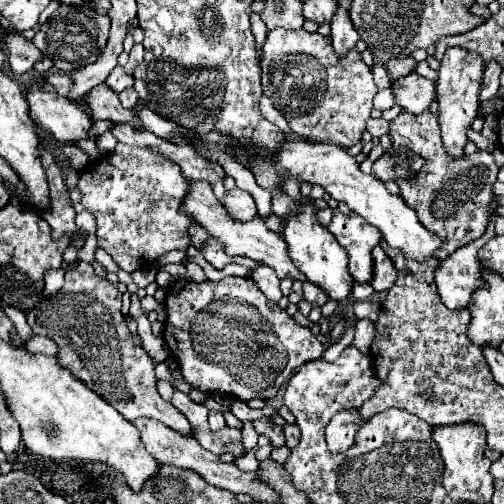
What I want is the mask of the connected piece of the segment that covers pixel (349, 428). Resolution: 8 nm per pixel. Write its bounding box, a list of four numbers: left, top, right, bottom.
[325,409,365,452]

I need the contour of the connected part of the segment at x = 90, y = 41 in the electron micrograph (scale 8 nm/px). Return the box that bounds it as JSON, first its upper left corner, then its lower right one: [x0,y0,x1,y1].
[32,4,110,72]

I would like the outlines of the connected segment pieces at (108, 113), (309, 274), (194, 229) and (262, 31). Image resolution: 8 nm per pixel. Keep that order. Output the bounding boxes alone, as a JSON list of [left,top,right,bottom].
[[84,84,140,126],[284,202,352,302],[188,224,208,248],[250,12,268,56]]

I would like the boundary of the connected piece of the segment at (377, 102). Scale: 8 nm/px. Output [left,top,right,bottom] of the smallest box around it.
[374,90,394,110]

